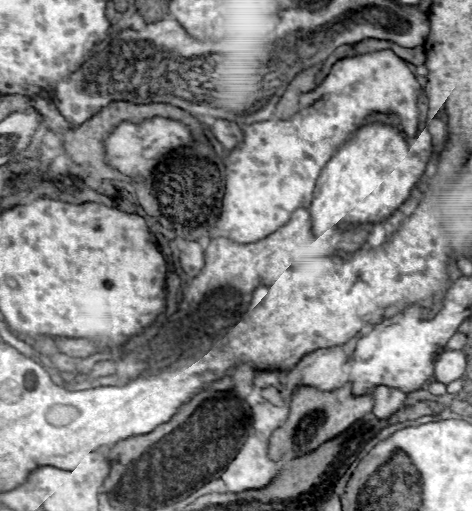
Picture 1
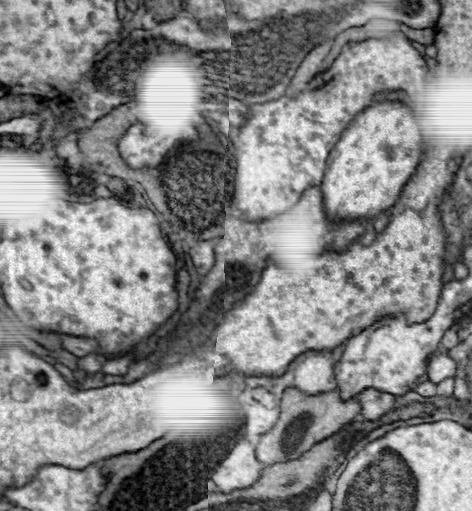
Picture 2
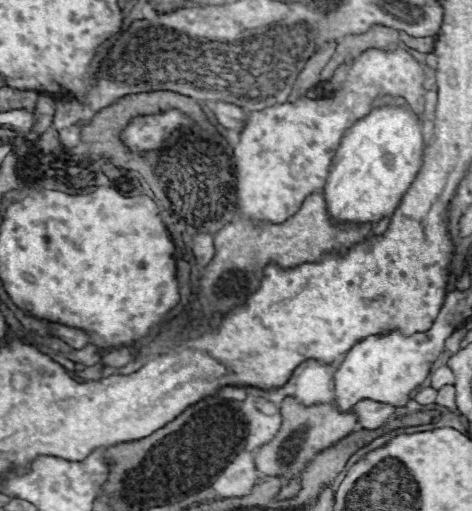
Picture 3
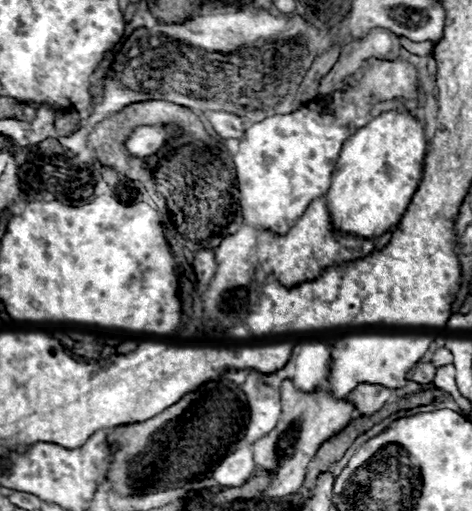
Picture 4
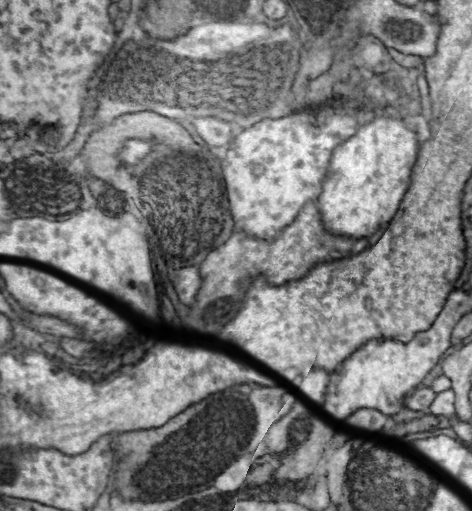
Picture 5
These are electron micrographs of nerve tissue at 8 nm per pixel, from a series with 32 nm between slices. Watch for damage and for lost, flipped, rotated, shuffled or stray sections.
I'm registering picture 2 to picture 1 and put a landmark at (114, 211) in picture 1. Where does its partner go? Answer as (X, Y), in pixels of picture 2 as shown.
(124, 210)

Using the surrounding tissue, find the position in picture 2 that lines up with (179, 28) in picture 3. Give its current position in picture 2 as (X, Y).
(179, 37)

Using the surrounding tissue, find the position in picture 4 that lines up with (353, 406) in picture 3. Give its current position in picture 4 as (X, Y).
(352, 389)

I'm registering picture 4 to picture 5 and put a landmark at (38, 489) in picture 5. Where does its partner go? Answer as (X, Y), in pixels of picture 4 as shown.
(37, 482)

